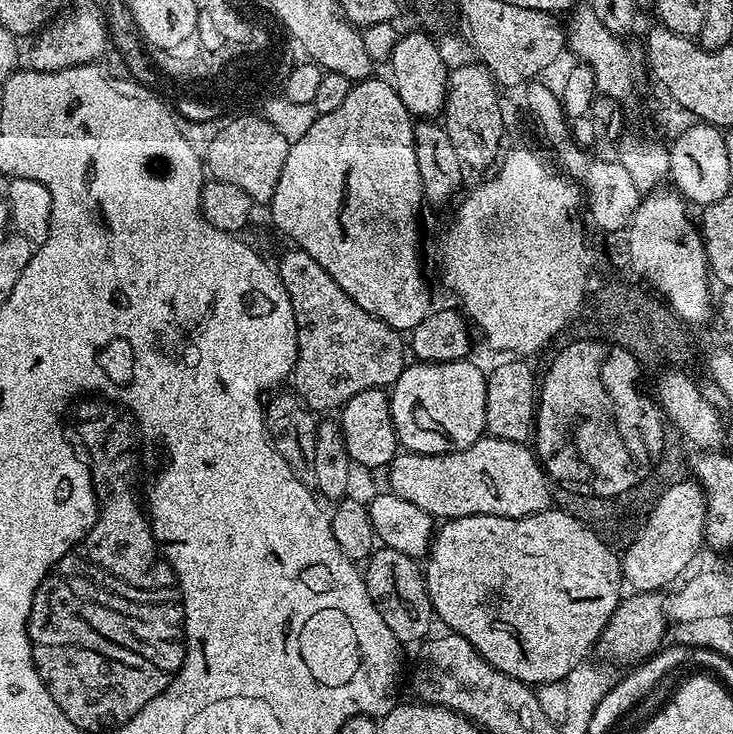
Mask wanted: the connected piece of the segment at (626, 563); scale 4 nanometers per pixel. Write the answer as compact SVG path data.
M687 479L680 480L677 484L676 481L669 483L658 498L646 526L642 526L642 534L638 534L638 538L634 538L634 542L623 549L624 582L633 593L659 593L664 590L660 588L667 584L675 585L689 571L687 568L691 566L696 551L704 544L708 502L695 479Z

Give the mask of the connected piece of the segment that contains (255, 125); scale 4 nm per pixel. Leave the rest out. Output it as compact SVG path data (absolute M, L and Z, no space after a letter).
M236 114L227 122L229 124L222 125L213 134L212 141L208 144L208 156L206 152L207 175L218 182L230 182L230 186L238 186L238 190L242 190L242 194L250 194L253 205L267 205L278 186L278 178L282 178L282 166L286 166L289 144L286 138L260 114Z

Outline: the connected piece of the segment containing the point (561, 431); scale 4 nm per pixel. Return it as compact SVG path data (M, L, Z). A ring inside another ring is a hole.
M572 340L553 358L538 388L534 429L535 455L553 485L574 490L574 494L617 496L645 483L657 471L666 448L666 420L652 398L645 402L644 412L628 412L628 400L634 399L636 392L620 384L634 383L636 369L638 364L631 356L617 354L611 344L594 340Z

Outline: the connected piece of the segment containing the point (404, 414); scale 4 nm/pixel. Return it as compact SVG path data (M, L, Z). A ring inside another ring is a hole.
M471 359L451 360L426 364L412 362L404 367L396 383L391 385L392 425L401 449L422 454L442 454L443 452L461 452L466 446L478 442L486 429L486 379L485 369L472 364Z

